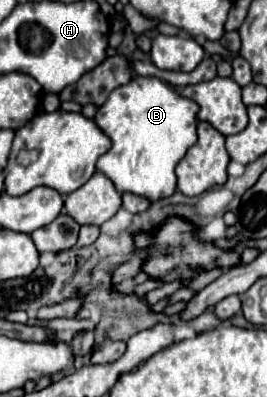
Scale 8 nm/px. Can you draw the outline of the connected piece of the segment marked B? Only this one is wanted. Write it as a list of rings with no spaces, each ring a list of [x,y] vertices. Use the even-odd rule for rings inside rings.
[[[135,75],[127,85],[113,89],[105,109],[99,107],[95,115],[95,123],[113,141],[111,149],[97,161],[99,171],[113,181],[119,193],[131,191],[151,201],[169,197],[175,193],[175,165],[197,141],[197,113],[199,105],[183,97],[171,83]]]

